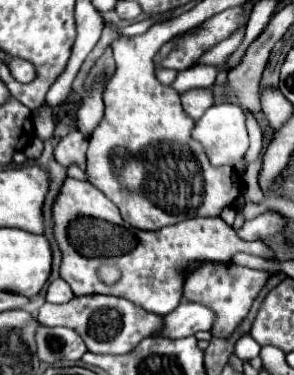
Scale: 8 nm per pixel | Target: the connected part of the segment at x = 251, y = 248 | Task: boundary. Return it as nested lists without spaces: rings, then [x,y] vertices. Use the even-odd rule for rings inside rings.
[[[66,179],[64,187],[54,203],[54,235],[62,249],[62,265],[60,265],[60,277],[70,285],[74,295],[116,295],[130,299],[134,305],[144,307],[150,313],[156,315],[168,315],[178,307],[182,301],[182,287],[184,287],[184,273],[192,263],[228,263],[236,253],[244,251],[250,255],[258,255],[264,259],[274,259],[274,251],[264,241],[242,241],[236,237],[234,229],[226,225],[220,217],[194,217],[186,219],[182,223],[162,227],[160,231],[140,231],[130,227],[118,213],[118,207],[106,199],[102,191],[92,187],[92,183]],[[102,263],[118,265],[122,271],[122,277],[116,285],[104,285],[98,277],[98,267]]]

